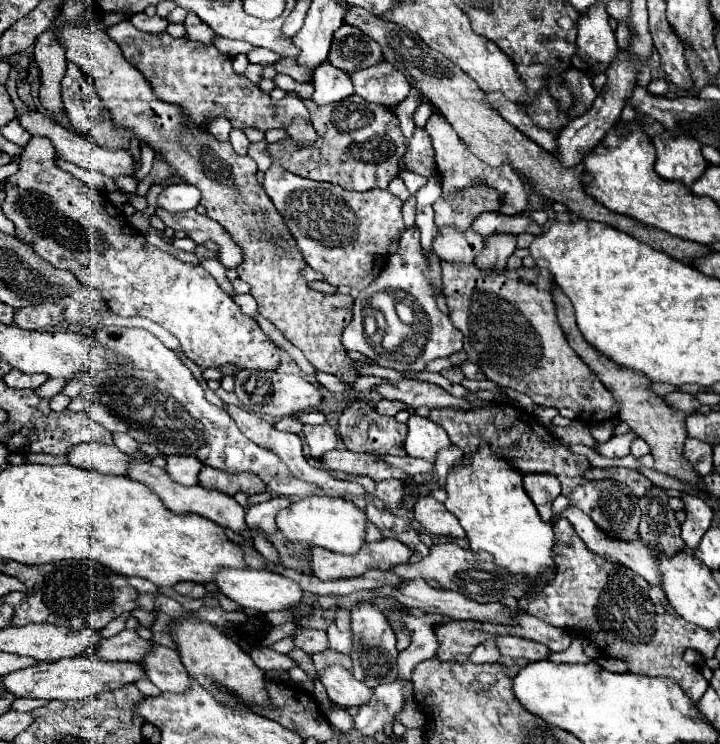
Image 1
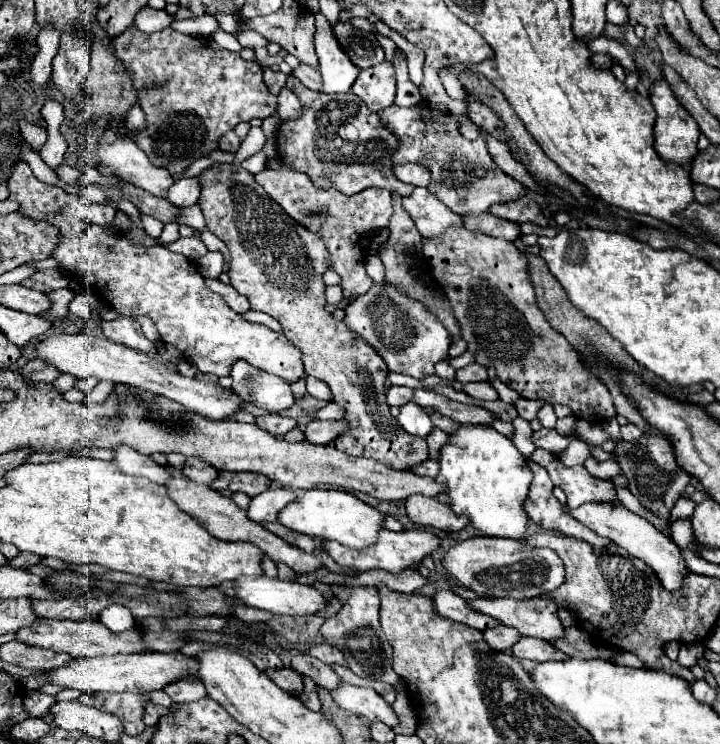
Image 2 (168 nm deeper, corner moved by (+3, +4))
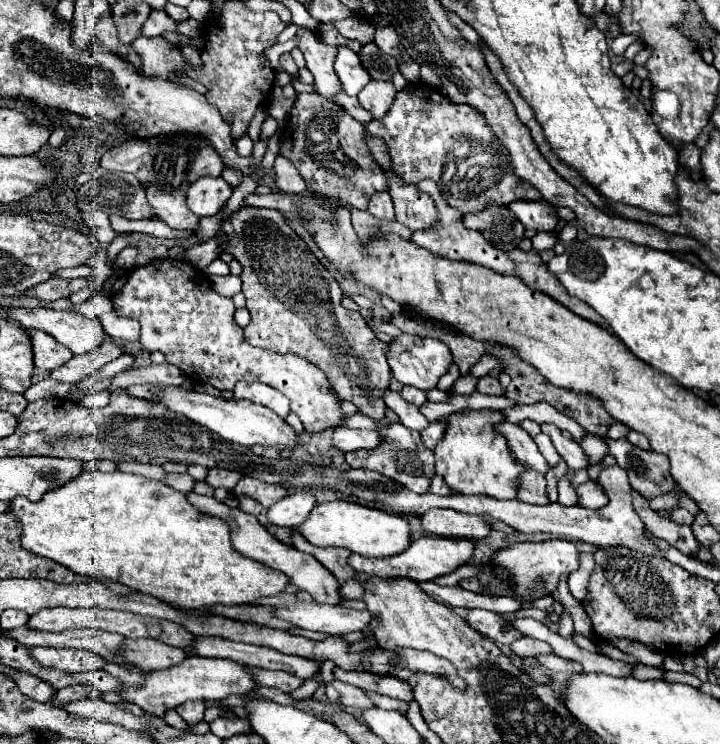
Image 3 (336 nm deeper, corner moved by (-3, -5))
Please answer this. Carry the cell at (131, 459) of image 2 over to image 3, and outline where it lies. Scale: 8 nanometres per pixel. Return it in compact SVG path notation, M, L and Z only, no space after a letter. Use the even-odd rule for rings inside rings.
M170 473L170 475L166 475L164 479L162 479L168 487L172 487L172 489L176 489L176 491L180 491L180 493L190 493L192 491L192 487L194 487L194 479L188 475L188 473L184 473L184 475L176 475L176 473Z

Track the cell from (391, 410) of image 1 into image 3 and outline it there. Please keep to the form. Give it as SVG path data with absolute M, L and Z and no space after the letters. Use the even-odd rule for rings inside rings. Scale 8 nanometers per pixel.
M402 387L400 395L404 397L404 401L408 401L408 403L412 403L416 407L420 407L426 401L426 393L420 391L420 389L416 389L416 387Z

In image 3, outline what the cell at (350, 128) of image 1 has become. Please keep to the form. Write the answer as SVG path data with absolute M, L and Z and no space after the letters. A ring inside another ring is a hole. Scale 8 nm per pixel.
M318 93L298 95L290 111L290 121L284 129L280 155L298 167L310 191L340 199L356 209L366 209L376 191L388 191L386 171L372 159L366 145L364 125L346 113L346 109L320 97Z

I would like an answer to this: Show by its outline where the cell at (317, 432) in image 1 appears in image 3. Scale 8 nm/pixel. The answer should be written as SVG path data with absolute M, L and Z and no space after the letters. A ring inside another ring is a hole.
M336 427L332 435L334 449L340 449L344 453L358 451L358 449L374 449L378 447L380 437L376 431L368 429L348 429L348 427Z

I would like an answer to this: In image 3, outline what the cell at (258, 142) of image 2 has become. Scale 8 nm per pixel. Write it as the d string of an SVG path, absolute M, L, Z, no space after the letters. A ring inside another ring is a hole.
M200 177L186 191L186 205L198 217L216 215L232 195L232 187L222 177Z

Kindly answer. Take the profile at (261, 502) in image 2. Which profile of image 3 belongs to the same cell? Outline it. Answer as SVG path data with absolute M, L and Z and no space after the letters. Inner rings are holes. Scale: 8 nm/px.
M306 491L286 495L268 509L268 521L278 527L298 527L308 517L314 503L316 503L314 495Z

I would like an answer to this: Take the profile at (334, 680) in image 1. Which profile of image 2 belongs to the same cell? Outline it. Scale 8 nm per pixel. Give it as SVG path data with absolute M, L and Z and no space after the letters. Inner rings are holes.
M342 684L342 688L332 692L332 698L340 708L344 708L356 716L364 716L370 722L380 720L390 728L394 728L398 724L398 716L392 710L392 706L386 704L384 698L372 688L358 688L358 686Z

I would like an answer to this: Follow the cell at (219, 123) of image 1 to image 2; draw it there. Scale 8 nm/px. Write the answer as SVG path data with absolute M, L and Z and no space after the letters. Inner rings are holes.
M230 130L230 132L226 132L226 136L222 136L220 150L224 150L224 152L236 152L240 148L240 142L242 140L236 136L236 132Z

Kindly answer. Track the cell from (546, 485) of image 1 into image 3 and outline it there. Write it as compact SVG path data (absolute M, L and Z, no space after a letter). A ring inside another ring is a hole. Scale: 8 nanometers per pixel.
M534 469L524 471L520 477L520 491L518 491L516 499L524 501L524 503L532 503L532 505L550 503L548 495L546 495L546 477L542 473L536 473Z

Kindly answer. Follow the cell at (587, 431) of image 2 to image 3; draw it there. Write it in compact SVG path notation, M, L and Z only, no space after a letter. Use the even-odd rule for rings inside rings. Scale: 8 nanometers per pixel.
M604 437L608 453L616 457L618 465L628 473L632 489L640 491L646 499L654 499L676 489L676 481L670 475L670 461L666 455L656 451L644 451L630 445L628 439Z

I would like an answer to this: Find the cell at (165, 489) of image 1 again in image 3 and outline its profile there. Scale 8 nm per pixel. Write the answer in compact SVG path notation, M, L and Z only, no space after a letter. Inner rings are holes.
M188 493L186 495L190 505L196 507L200 513L204 515L212 515L212 517L218 517L218 519L224 519L230 527L230 535L232 535L232 547L234 551L240 551L244 557L250 557L250 559L256 559L272 569L278 569L282 571L290 583L294 583L298 589L304 589L308 591L316 601L328 601L328 603L340 603L340 595L338 595L338 581L332 573L328 573L324 569L324 565L318 565L318 561L308 555L308 553L302 553L290 545L284 545L280 543L276 537L272 537L260 523L256 517L240 511L240 509L230 509L228 505L216 501L214 497L208 497L208 495L198 495L198 493Z

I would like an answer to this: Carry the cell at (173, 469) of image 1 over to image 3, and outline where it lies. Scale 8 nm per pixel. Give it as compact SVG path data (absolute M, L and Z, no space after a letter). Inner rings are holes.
M208 469L208 475L206 475L206 483L214 489L218 487L224 487L228 491L232 491L232 487L238 483L242 475L240 473L234 473L234 471L228 471L228 469Z

